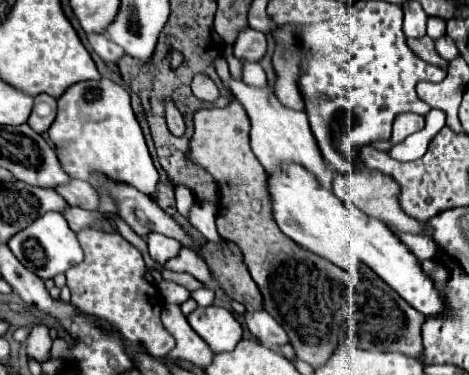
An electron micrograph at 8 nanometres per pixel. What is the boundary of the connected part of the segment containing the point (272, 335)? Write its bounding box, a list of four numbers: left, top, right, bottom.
[246,310,290,346]

